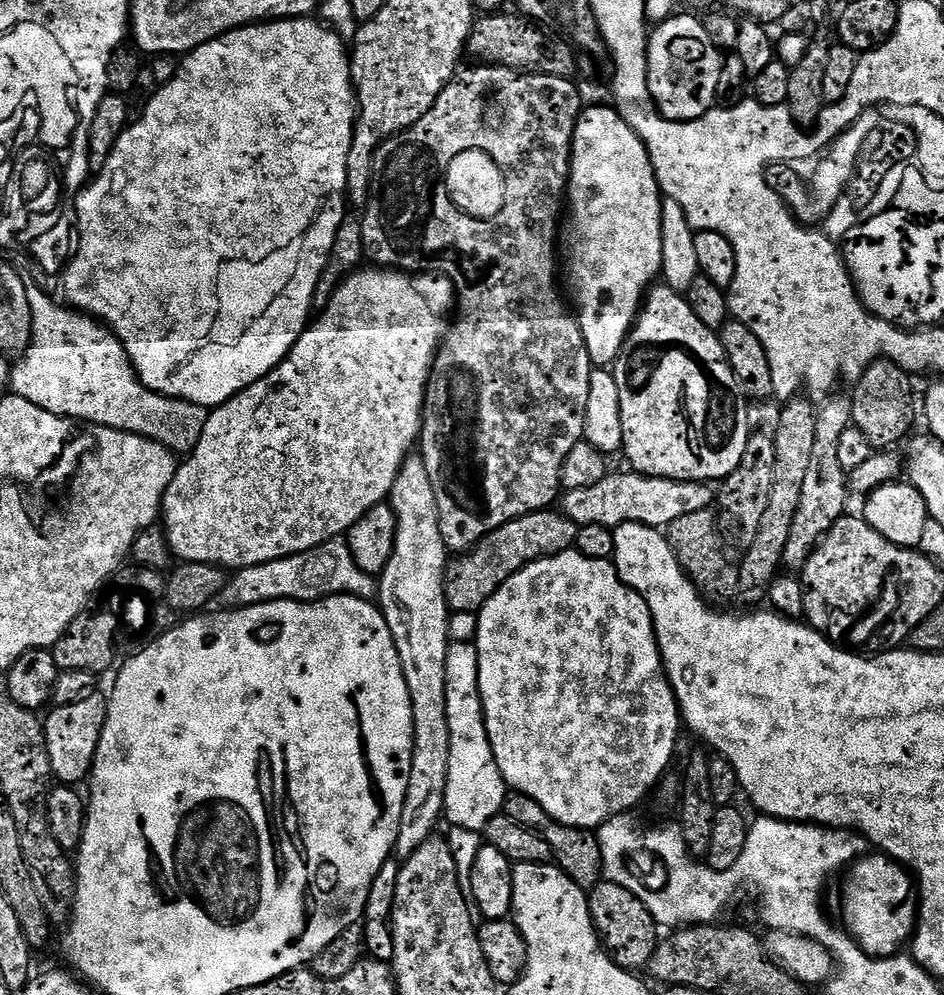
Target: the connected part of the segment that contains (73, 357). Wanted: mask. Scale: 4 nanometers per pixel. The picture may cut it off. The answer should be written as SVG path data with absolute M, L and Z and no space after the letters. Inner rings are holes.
M22 276L22 286L26 286L26 298L30 298L32 341L20 362L24 364L17 368L15 365L10 372L10 388L15 395L26 398L26 402L34 402L34 406L55 416L145 436L177 454L191 453L198 446L208 421L209 409L150 391L138 378L123 342L101 321L67 306L59 308L44 293L43 287L33 286L25 276Z

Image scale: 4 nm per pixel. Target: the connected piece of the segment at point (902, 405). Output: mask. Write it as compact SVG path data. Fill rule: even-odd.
M879 359L860 375L853 387L857 388L850 392L853 425L869 439L873 449L892 450L895 444L903 445L909 439L916 416L918 420L918 404L912 401L912 380L913 377L894 362Z

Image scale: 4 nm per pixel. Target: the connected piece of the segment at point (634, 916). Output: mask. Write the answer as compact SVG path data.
M609 879L597 884L587 893L587 897L588 909L596 931L600 934L600 942L613 962L633 974L639 973L639 968L647 969L658 943L658 925L650 910L646 910L644 903L634 894L630 894L626 886L618 886Z

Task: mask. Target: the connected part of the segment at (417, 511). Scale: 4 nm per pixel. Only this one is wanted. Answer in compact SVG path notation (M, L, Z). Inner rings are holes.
M419 454L409 455L392 487L390 503L396 515L396 541L394 554L386 562L383 572L378 577L378 607L390 626L398 658L410 690L410 702L414 710L414 754L410 782L406 790L406 802L402 806L402 822L396 839L395 855L407 858L422 846L437 831L436 823L444 816L444 791L446 778L450 770L450 722L447 718L446 692L446 654L450 643L450 609L444 593L445 569L449 563L446 555L438 502L434 498L434 486L430 474L426 474L424 457Z

